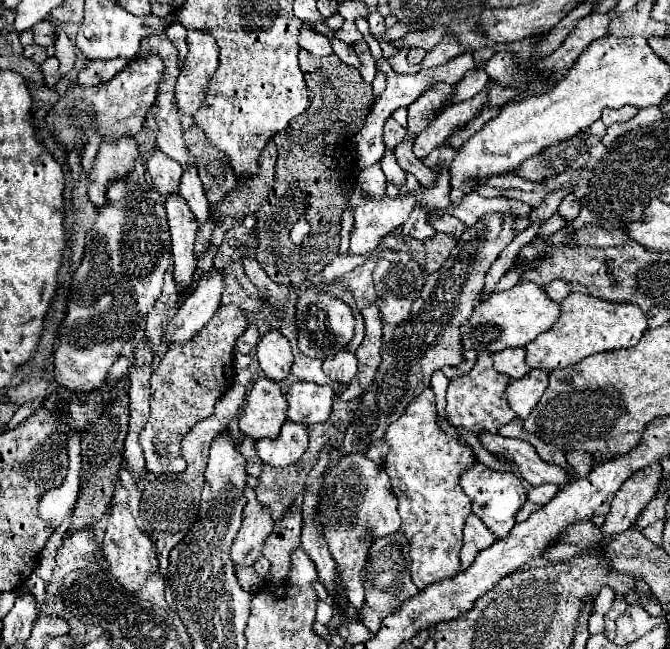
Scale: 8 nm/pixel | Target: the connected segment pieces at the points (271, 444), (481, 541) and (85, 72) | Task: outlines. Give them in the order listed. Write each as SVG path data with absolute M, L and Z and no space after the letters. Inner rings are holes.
M287 421L281 427L277 439L259 439L257 441L257 455L263 463L273 467L287 467L295 463L309 447L309 433L305 425L297 425Z
M469 515L465 521L465 531L463 531L463 547L461 547L461 565L459 571L465 571L477 553L489 545L493 545L497 537L485 527L485 523L477 515Z
M109 59L109 61L85 61L85 65L79 69L79 75L77 75L77 81L81 85L99 85L99 83L105 83L109 81L111 77L115 77L119 71L125 69L129 61L127 59Z

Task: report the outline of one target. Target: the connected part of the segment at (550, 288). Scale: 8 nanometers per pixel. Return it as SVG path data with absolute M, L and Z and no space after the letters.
M553 279L547 285L547 295L553 297L555 301L563 301L569 293L571 293L571 283L567 283L565 279Z

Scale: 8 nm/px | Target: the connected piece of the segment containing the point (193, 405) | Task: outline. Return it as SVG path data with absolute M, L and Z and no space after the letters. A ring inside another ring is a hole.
M221 305L211 321L189 343L169 347L169 351L159 359L151 375L151 417L139 435L149 472L167 475L186 469L181 439L195 423L213 413L217 399L233 385L233 347L245 327L247 319L237 305Z

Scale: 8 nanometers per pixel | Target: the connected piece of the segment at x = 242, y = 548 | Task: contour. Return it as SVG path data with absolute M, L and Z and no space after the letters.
M245 489L247 507L243 511L243 525L233 539L231 559L237 565L253 565L257 557L263 553L263 543L275 527L271 511L261 505L255 497L253 489Z

